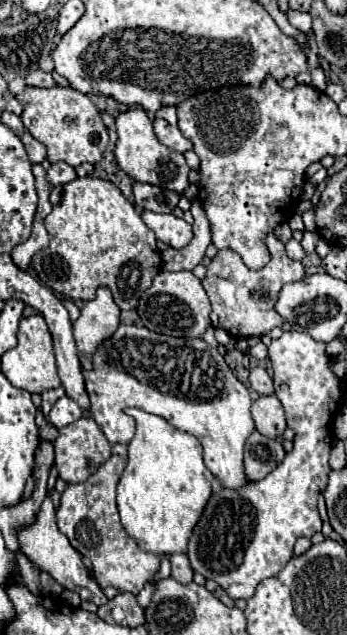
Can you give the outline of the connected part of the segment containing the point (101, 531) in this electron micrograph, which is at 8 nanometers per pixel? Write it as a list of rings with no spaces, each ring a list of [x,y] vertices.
[[[113,455],[103,463],[97,473],[93,473],[85,483],[69,483],[61,495],[61,505],[57,509],[57,527],[67,535],[71,545],[91,561],[95,581],[101,587],[113,585],[119,591],[129,591],[137,595],[147,581],[153,579],[159,569],[161,557],[155,553],[145,553],[137,547],[135,541],[125,533],[117,505],[115,505],[115,487],[123,473],[125,459]]]

